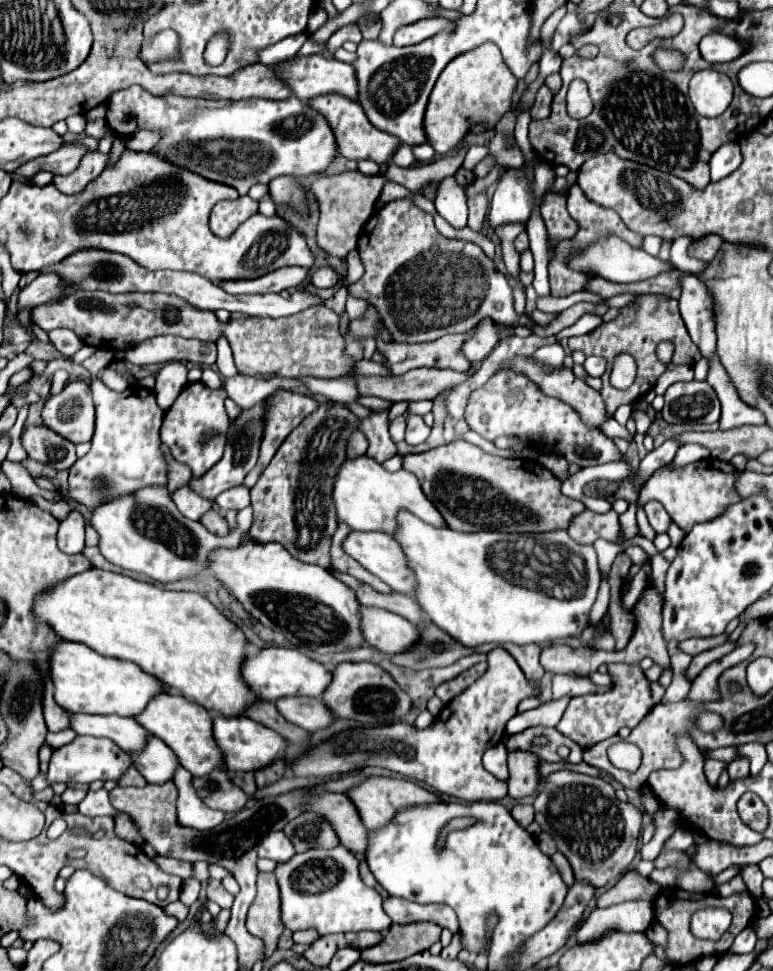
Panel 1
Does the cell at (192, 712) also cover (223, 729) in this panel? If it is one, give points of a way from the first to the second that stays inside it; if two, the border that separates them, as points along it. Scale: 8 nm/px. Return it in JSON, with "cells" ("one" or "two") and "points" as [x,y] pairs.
{"cells":"two","points":[[214,715],[214,737],[216,738],[216,743],[218,744],[218,747],[220,747],[220,749],[222,750],[230,774]]}

